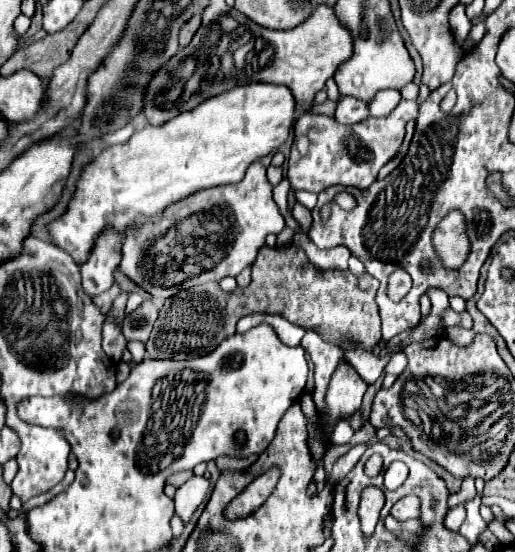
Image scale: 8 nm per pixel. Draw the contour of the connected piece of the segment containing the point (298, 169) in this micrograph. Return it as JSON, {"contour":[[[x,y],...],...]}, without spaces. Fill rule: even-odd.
{"contour":[[[402,99],[386,117],[368,117],[350,127],[340,127],[334,117],[308,111],[294,125],[294,141],[288,159],[288,181],[292,189],[320,193],[324,187],[342,183],[344,187],[366,189],[376,181],[384,163],[400,149],[406,133],[406,123],[418,117],[418,101]]]}

